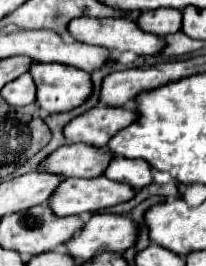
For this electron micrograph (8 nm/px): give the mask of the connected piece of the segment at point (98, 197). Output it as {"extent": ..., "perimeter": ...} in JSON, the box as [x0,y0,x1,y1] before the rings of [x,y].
{"extent":[49,177,135,215],"perimeter":[[[107,177],[97,179],[65,179],[61,187],[49,199],[49,207],[57,215],[79,215],[79,213],[97,213],[101,209],[131,201],[135,189],[127,183],[117,183]]]}

